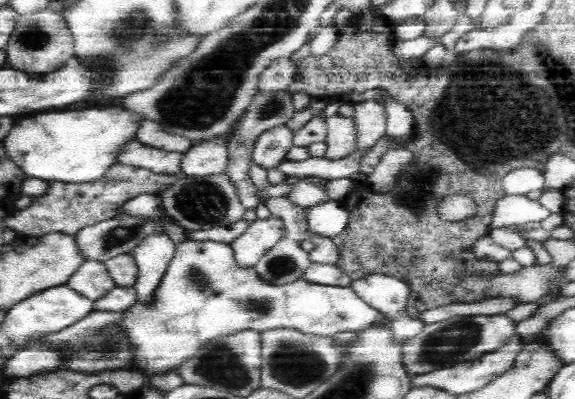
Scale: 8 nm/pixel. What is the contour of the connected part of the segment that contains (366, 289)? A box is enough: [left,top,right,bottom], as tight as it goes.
[351,273,425,340]

